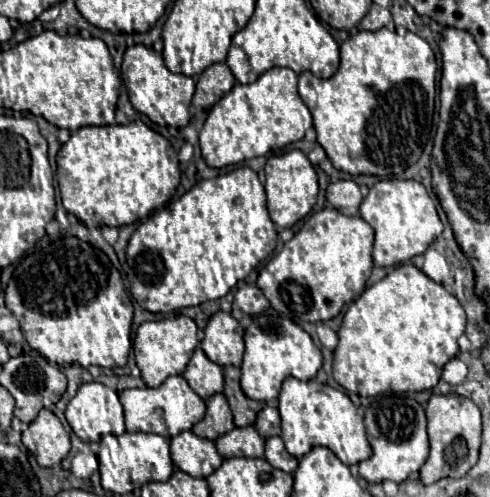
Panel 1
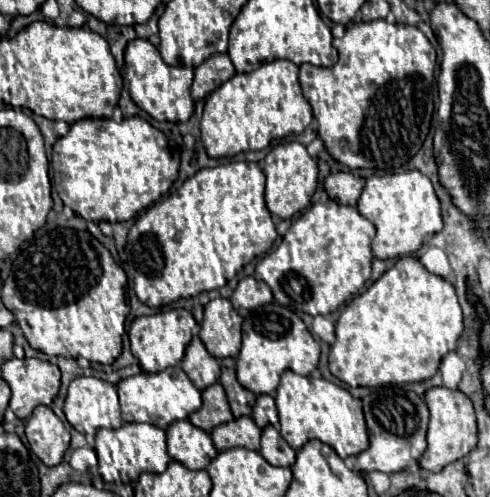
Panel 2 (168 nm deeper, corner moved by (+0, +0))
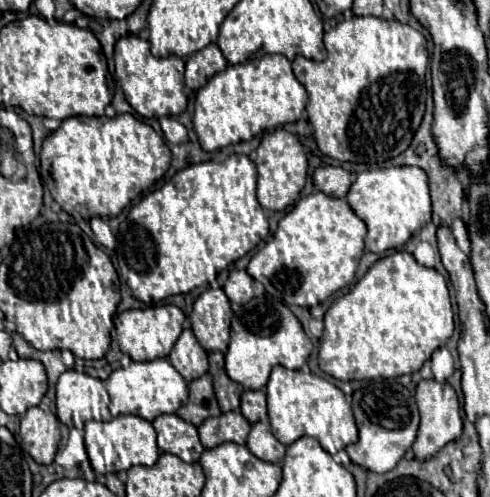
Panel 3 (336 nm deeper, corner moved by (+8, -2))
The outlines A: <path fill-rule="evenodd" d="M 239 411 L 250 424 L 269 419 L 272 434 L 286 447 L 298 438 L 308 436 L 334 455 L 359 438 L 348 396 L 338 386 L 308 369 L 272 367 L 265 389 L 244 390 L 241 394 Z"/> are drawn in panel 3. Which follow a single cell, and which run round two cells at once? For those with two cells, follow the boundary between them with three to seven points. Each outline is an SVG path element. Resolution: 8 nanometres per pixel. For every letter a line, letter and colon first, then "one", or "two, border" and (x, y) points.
A: two, border (265, 389), (266, 411), (269, 418)

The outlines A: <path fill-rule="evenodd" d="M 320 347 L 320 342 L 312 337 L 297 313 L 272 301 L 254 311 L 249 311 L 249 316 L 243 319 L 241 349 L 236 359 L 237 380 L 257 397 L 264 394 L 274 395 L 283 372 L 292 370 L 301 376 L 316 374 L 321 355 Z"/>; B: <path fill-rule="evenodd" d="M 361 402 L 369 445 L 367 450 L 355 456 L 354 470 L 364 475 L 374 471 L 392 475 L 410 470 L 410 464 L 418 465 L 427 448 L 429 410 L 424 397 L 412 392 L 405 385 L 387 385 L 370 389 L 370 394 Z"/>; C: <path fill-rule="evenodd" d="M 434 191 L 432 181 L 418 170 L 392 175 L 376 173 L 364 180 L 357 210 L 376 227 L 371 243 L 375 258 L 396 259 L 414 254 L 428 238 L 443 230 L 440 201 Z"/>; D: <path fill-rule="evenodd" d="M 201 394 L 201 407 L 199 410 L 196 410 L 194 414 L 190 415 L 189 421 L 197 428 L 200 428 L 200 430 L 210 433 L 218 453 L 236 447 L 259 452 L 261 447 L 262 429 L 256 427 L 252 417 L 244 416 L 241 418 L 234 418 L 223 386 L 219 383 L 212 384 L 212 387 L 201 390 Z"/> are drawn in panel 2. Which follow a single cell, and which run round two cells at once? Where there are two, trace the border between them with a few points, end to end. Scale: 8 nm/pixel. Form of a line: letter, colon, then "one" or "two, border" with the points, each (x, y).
A: one
B: one
C: one
D: two, border (235, 419), (221, 423), (210, 433)

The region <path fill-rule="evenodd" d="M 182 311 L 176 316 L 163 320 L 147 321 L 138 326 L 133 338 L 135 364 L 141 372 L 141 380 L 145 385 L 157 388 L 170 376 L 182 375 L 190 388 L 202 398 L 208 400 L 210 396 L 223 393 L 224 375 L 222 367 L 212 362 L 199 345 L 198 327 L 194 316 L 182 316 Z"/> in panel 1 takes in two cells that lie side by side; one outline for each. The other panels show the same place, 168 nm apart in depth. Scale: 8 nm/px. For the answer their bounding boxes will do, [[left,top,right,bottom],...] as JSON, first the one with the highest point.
[[133,311,199,388],[182,345,224,401]]

